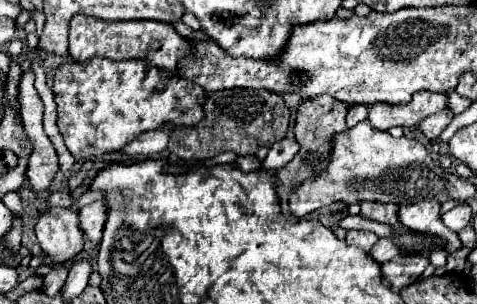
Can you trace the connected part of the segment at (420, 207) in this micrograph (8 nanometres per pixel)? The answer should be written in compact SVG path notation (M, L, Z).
M436 200L402 204L400 206L400 222L406 228L412 228L416 232L432 232L438 236L448 236L452 240L452 252L456 252L460 248L458 234L444 226L444 222L440 218L440 202L436 202Z

